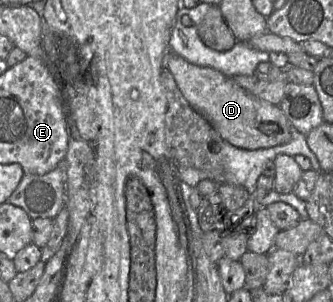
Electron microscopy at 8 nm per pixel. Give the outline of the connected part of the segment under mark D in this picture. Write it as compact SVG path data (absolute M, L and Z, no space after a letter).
M171 50L165 55L164 67L171 72L189 104L210 122L224 141L241 149L257 150L291 140L291 124L281 108L242 88L234 77L211 67L192 64Z

